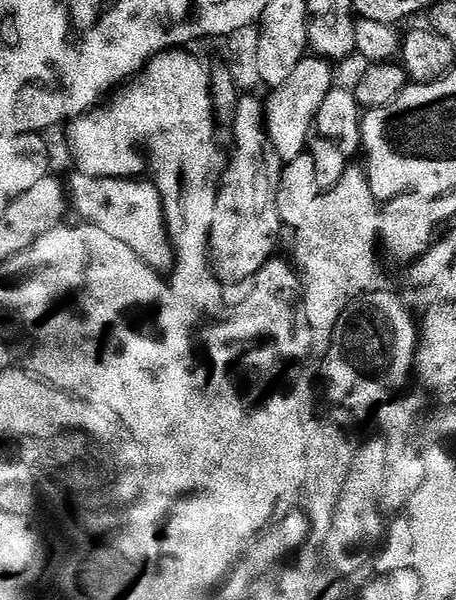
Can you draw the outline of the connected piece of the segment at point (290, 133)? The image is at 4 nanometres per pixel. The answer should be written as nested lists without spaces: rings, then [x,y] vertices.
[[[315,55],[305,56],[302,63],[298,65],[294,75],[286,81],[279,91],[271,94],[272,98],[266,101],[266,128],[268,137],[272,140],[272,146],[278,151],[280,160],[287,163],[298,159],[306,151],[310,136],[313,132],[318,107],[322,107],[322,99],[330,95],[334,87],[332,81],[333,66],[322,57]]]

